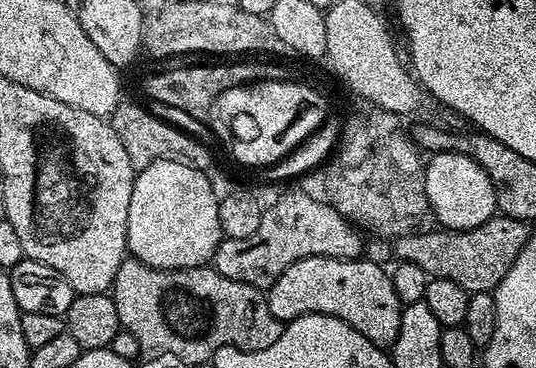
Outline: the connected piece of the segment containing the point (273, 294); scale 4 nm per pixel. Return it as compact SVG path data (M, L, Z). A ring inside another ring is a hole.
M309 257L292 263L272 283L266 293L268 311L283 323L309 313L319 313L340 319L351 325L373 345L393 346L400 335L400 315L403 303L392 287L389 272L383 266L365 259L341 261L335 257Z

